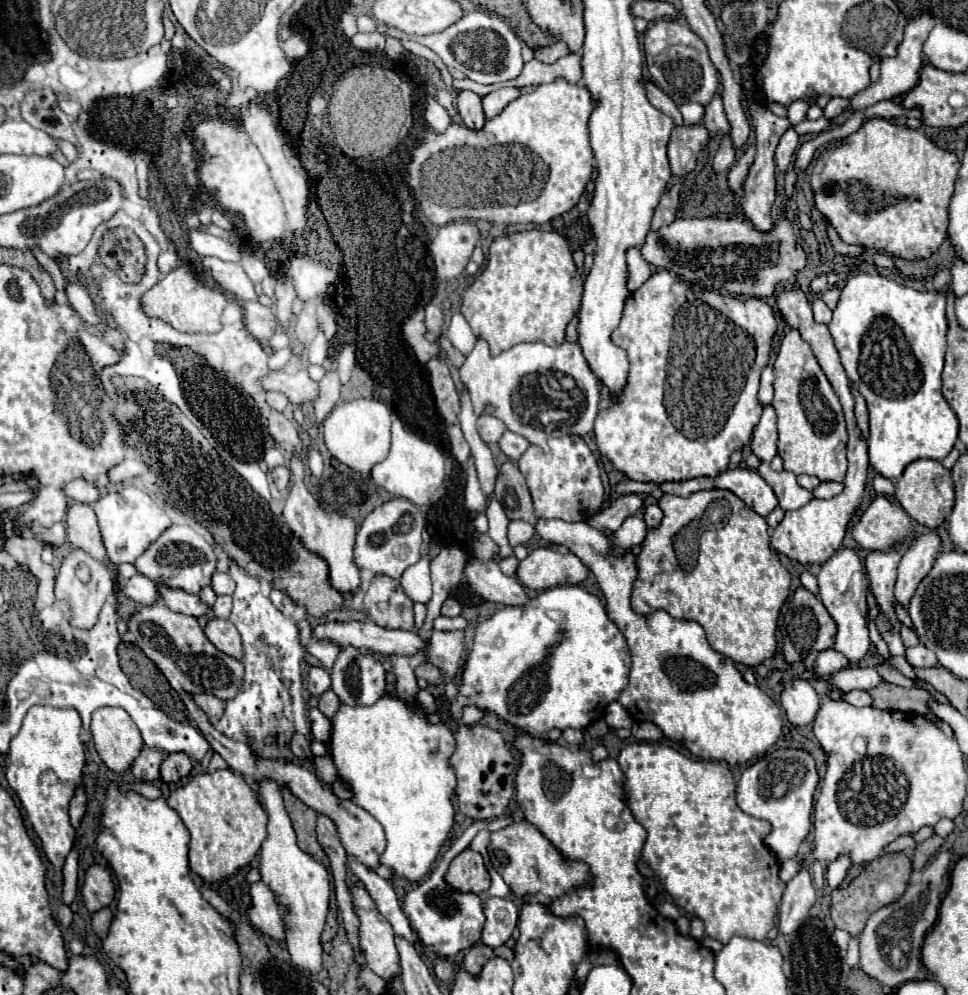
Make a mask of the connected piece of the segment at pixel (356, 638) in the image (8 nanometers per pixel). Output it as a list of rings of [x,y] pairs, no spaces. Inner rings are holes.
[[[368,616],[363,621],[353,622],[325,622],[325,624],[317,624],[313,628],[311,638],[315,642],[319,640],[329,640],[333,644],[337,644],[339,648],[347,648],[353,646],[357,650],[371,650],[375,654],[383,654],[383,656],[411,656],[415,654],[419,648],[423,648],[423,640],[415,634],[415,632],[407,632],[407,630],[391,630],[391,628],[383,628],[377,626]]]

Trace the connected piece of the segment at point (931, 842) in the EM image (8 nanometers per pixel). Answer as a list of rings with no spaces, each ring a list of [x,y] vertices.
[[[933,834],[929,840],[917,844],[912,857],[913,871],[921,871],[931,857],[931,854],[935,854],[935,850],[941,848],[941,844],[943,844],[943,838],[937,836],[937,834]]]

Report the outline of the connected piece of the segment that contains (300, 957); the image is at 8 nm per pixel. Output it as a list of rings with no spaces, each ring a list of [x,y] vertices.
[[[265,780],[259,784],[259,796],[265,812],[269,814],[267,840],[263,842],[259,854],[261,880],[277,894],[279,902],[289,908],[289,916],[285,918],[285,922],[287,922],[287,950],[291,956],[291,964],[295,964],[299,970],[307,974],[317,974],[323,968],[321,932],[325,926],[325,918],[329,912],[329,898],[331,898],[329,874],[321,862],[313,860],[307,852],[303,852],[297,846],[295,832],[283,808],[279,786],[271,780]]]

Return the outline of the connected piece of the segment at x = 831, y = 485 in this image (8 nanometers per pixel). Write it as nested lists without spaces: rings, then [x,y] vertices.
[[[821,482],[821,484],[813,490],[813,496],[815,496],[815,498],[833,498],[833,496],[837,496],[841,490],[843,490],[843,484],[841,484],[841,482]]]

